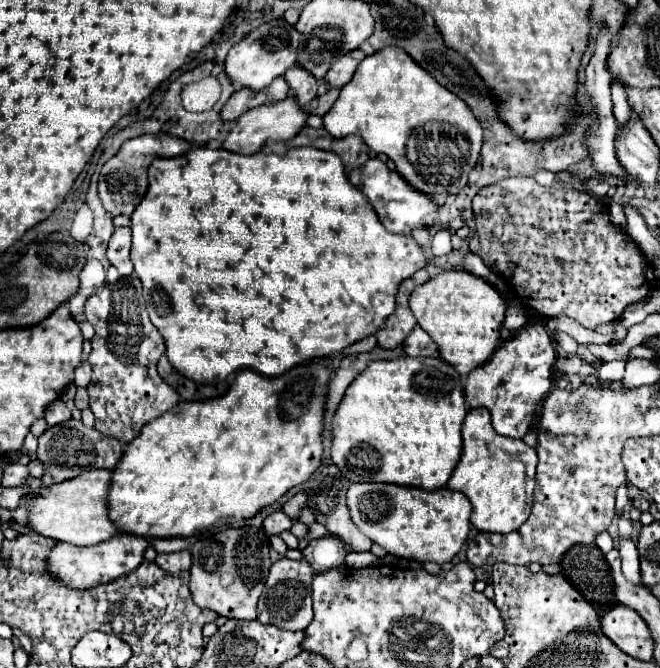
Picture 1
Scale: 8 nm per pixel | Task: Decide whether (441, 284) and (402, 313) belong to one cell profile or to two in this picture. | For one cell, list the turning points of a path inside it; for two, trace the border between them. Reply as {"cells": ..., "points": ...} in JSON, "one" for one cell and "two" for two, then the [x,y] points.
{"cells":"two","points":[[417,324],[416,318],[409,306],[409,298],[412,291],[418,285],[429,280],[429,278]]}

